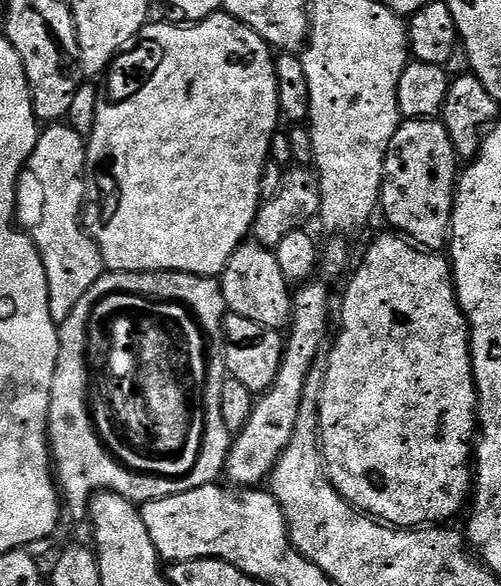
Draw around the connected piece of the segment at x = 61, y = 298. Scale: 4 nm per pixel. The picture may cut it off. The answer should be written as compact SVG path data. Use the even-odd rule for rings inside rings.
M61 122L45 127L36 140L32 156L26 165L27 171L32 171L36 184L40 187L40 221L36 229L30 232L36 249L40 251L42 266L46 270L46 282L48 283L48 301L50 302L50 314L57 326L64 324L66 318L89 295L87 292L100 280L100 275L105 275L106 269L100 248L91 235L84 233L80 225L80 207L84 204L84 192L86 193L86 165L88 153L86 151L85 137Z

